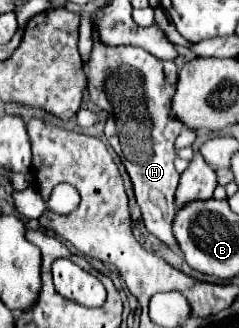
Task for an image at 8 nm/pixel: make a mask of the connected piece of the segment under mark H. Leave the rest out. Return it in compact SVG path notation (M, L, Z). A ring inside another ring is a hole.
M93 28L93 50L89 54L89 60L83 62L85 76L87 76L87 90L91 94L91 100L95 106L107 112L107 124L105 124L105 138L109 140L111 148L121 158L135 190L137 204L141 206L143 224L147 232L157 236L159 240L167 242L169 246L175 246L175 238L171 232L171 222L175 218L175 188L179 182L179 172L175 170L175 138L181 132L183 124L181 120L173 120L169 112L169 104L173 98L173 92L177 90L177 64L175 62L163 62L151 56L147 50L137 46L107 46L101 44L97 36L97 28Z

